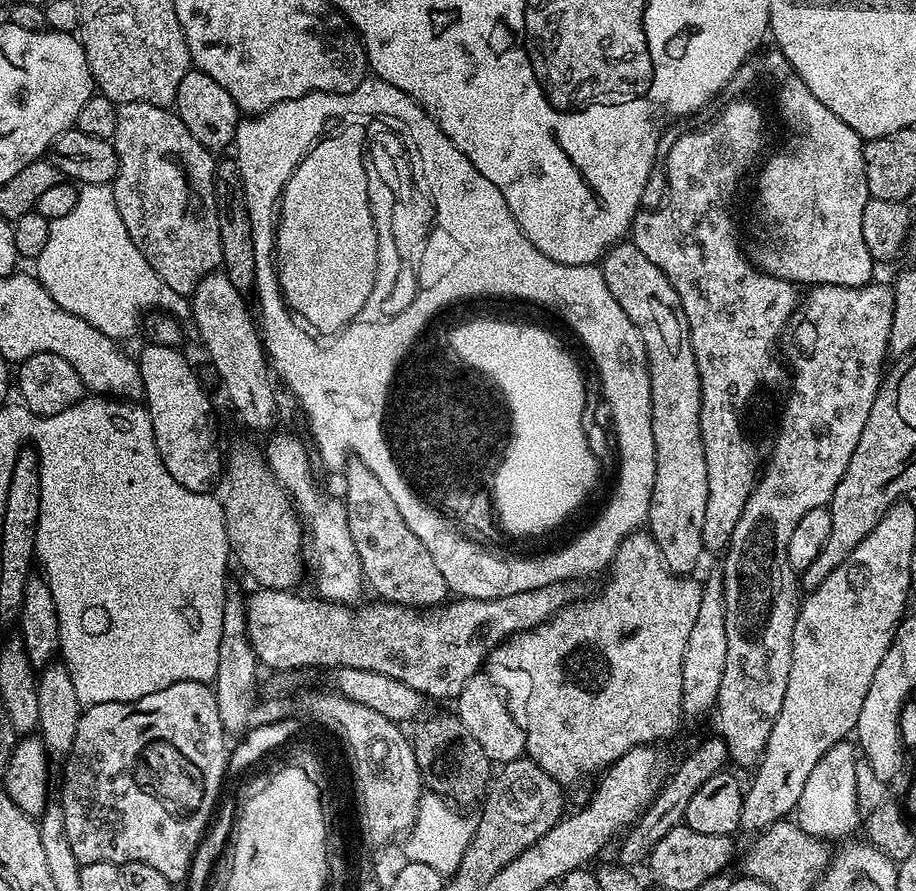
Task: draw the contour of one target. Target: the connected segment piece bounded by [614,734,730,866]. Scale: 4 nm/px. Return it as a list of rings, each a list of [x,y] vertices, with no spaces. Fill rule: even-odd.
[[[711,735],[706,737],[673,772],[671,769],[670,775],[665,779],[660,791],[656,793],[656,799],[653,800],[652,805],[637,818],[635,824],[623,833],[622,839],[619,841],[620,849],[617,850],[616,857],[614,857],[617,865],[636,866],[632,864],[638,863],[639,860],[640,863],[647,861],[648,857],[652,855],[652,847],[662,838],[666,838],[666,834],[670,834],[670,830],[684,824],[686,806],[690,806],[690,798],[694,798],[696,791],[705,782],[710,782],[710,778],[714,778],[714,774],[725,771],[730,760],[728,747],[719,735]]]

